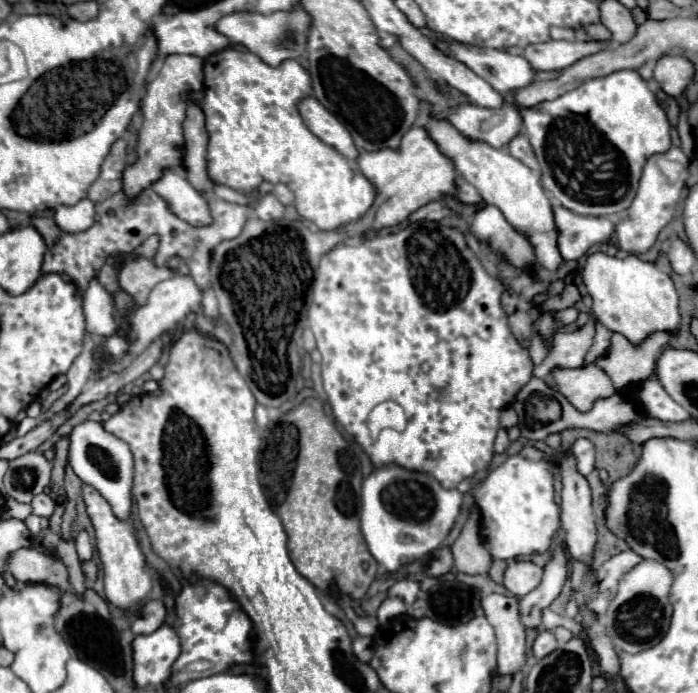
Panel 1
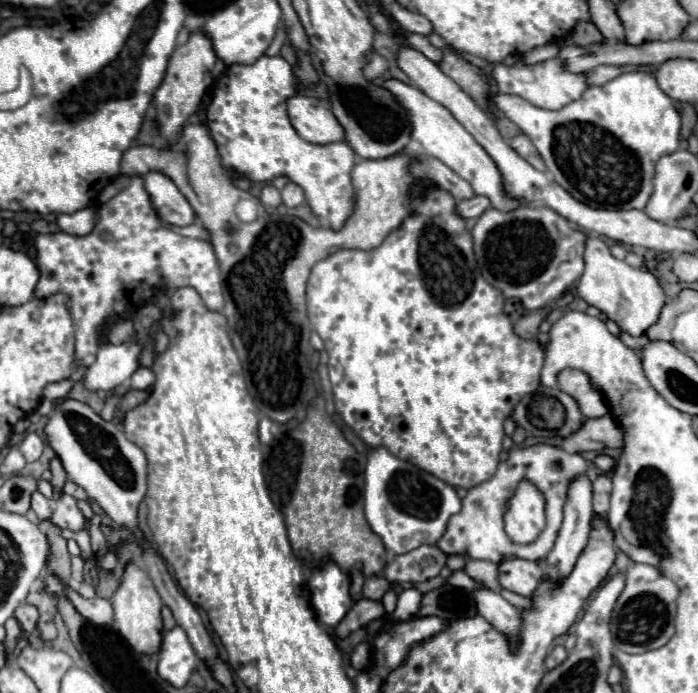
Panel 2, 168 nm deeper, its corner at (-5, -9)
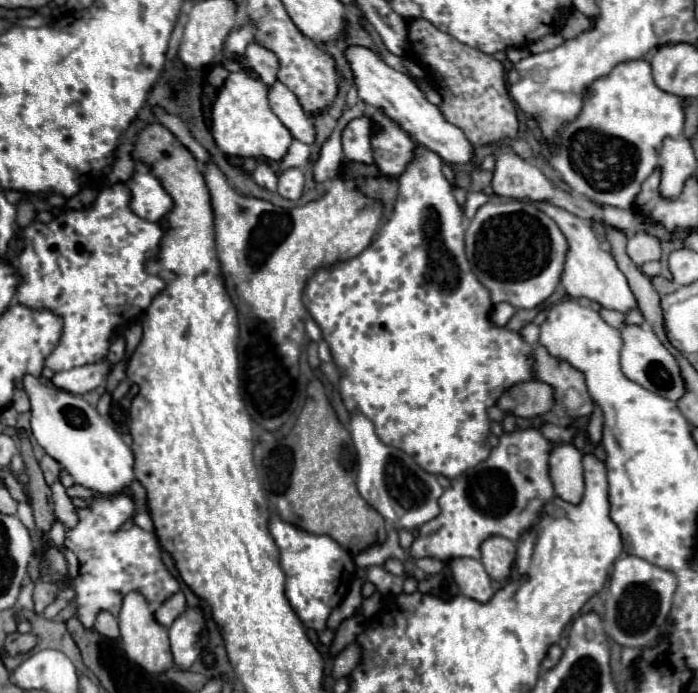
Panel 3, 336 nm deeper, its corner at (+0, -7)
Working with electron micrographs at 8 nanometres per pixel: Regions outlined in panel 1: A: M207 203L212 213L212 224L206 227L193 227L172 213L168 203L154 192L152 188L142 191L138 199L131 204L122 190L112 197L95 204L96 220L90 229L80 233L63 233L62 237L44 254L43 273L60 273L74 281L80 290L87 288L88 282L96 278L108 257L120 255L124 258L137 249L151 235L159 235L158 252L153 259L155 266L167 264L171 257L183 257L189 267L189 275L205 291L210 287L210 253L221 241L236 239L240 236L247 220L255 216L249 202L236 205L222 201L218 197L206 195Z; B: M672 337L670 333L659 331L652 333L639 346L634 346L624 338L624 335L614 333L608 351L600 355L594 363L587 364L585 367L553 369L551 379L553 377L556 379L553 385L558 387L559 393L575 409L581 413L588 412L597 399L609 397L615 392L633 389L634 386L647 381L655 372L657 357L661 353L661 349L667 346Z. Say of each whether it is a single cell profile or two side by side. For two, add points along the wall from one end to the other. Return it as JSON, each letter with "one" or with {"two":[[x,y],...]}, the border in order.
{"A":"one","B":{"two":[[595,361],[608,375],[615,391]]}}

